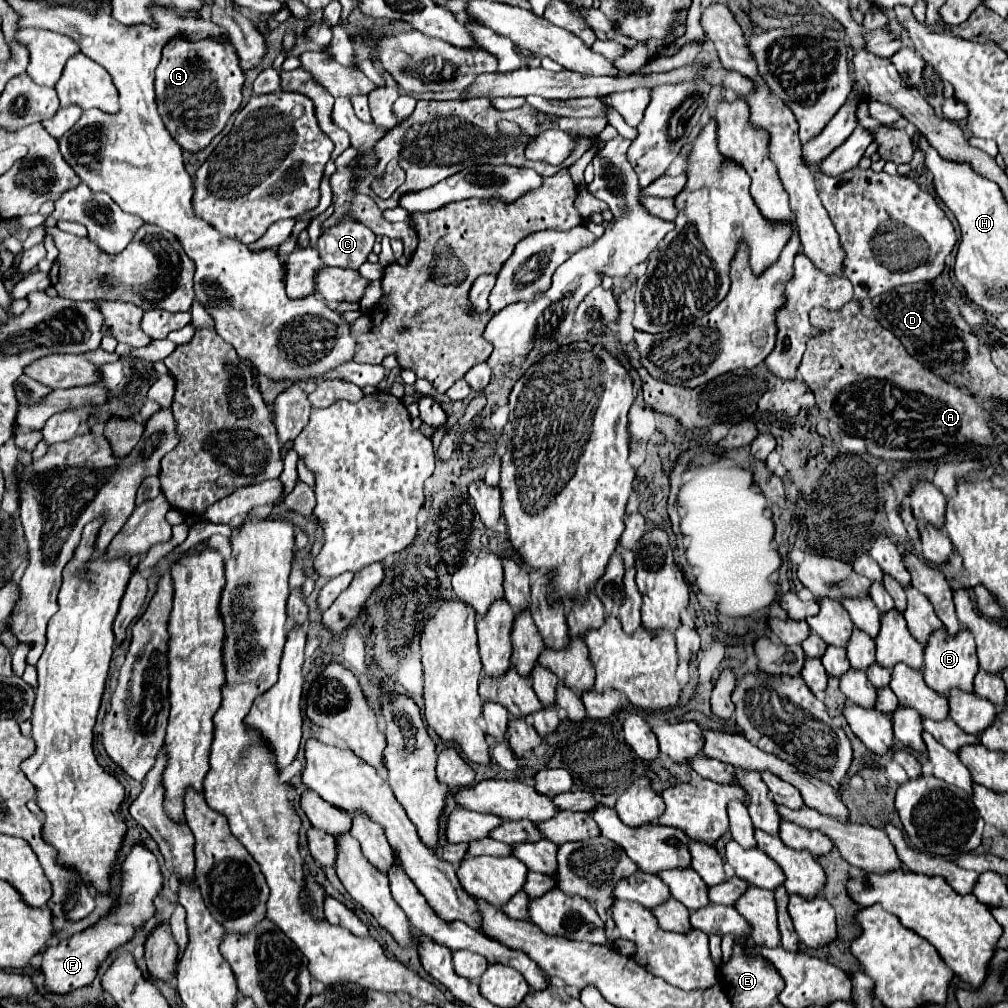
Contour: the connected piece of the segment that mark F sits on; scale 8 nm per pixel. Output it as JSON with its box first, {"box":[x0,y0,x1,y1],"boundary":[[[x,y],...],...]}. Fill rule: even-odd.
{"box":[37,843,163,993],"boundary":[[[135,843],[121,863],[121,893],[119,899],[133,895],[133,905],[115,905],[107,917],[97,921],[93,927],[75,933],[73,937],[59,941],[57,945],[51,945],[43,951],[41,969],[45,975],[45,981],[37,985],[39,991],[51,991],[51,993],[69,993],[73,989],[91,985],[91,981],[97,975],[97,967],[121,945],[129,943],[135,935],[135,931],[145,925],[155,915],[155,897],[163,889],[163,875],[157,863],[157,857],[145,847],[145,843]]]}

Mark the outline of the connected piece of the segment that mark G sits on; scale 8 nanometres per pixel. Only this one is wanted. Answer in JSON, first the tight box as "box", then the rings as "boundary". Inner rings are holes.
{"box":[155,37,245,151],"boundary":[[[175,37],[165,45],[161,63],[155,69],[155,95],[159,115],[171,137],[185,151],[201,151],[209,141],[223,131],[229,117],[241,105],[241,89],[245,73],[239,69],[237,51],[229,41],[205,37],[191,41]]]}

